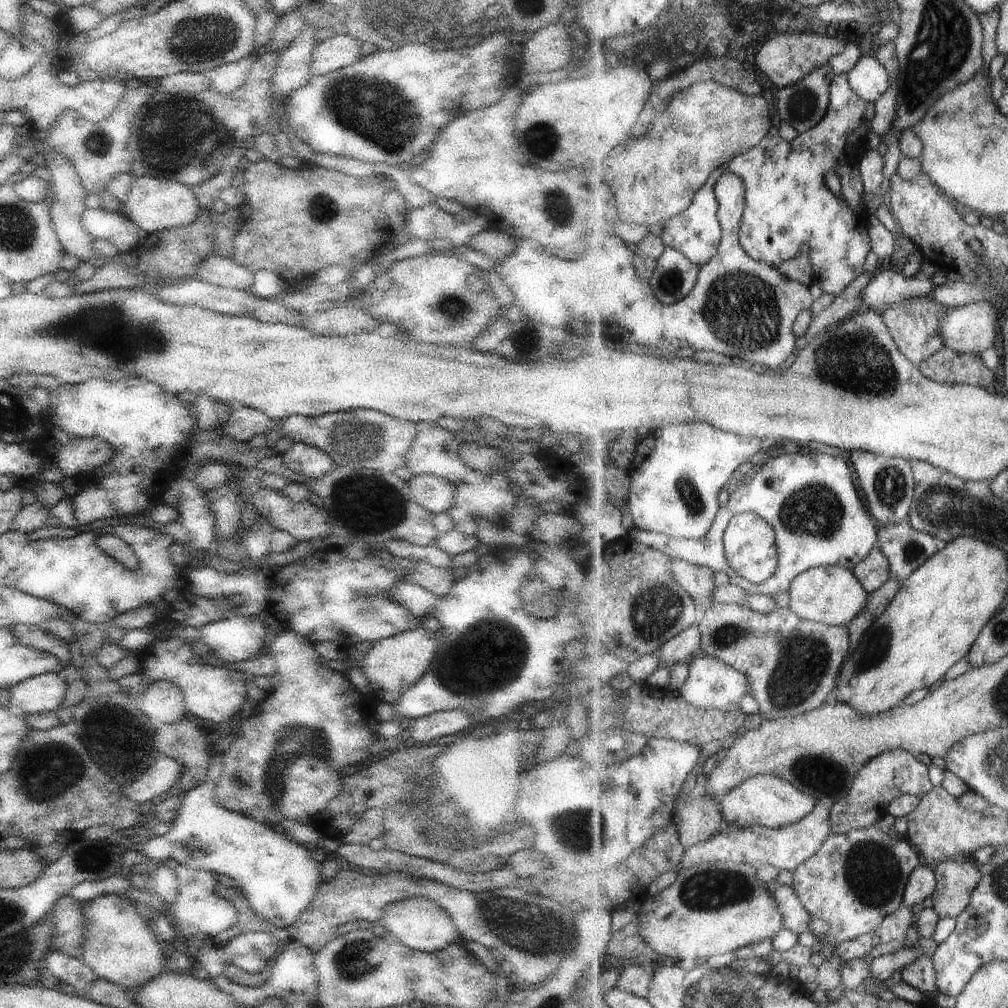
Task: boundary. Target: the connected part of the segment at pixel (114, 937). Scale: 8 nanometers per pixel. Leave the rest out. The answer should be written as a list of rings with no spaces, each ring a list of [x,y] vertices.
[[[104,894],[84,903],[86,910],[86,936],[82,960],[104,978],[122,987],[125,992],[138,992],[164,972],[167,962],[164,943],[157,932],[152,932],[146,920],[136,912],[131,899],[124,894]]]

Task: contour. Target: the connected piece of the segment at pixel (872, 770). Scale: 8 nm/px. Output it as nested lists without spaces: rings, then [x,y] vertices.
[[[894,748],[881,756],[870,760],[865,768],[853,780],[852,790],[840,802],[836,802],[832,810],[833,833],[848,833],[855,829],[872,828],[890,814],[890,804],[904,795],[926,797],[935,788],[930,779],[930,767],[918,760],[917,754]]]

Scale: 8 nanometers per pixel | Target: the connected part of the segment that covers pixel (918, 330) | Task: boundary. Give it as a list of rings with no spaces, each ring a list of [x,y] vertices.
[[[931,297],[914,298],[888,305],[888,309],[883,313],[886,326],[893,333],[902,354],[918,365],[922,365],[946,347],[945,337],[942,336],[942,320],[945,320],[946,316],[948,306]]]

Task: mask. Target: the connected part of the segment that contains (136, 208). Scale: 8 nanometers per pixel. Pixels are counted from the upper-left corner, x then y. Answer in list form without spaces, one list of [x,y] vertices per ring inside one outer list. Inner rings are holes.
[[[144,175],[131,186],[128,198],[123,203],[126,215],[145,235],[166,229],[191,225],[200,212],[197,196],[188,185],[166,177]]]

